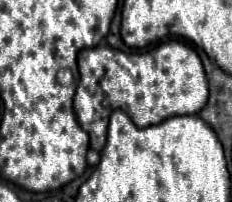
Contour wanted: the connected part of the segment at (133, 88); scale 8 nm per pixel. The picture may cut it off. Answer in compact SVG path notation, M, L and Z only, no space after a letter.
M167 41L145 53L123 53L113 47L83 49L77 55L79 83L75 91L75 115L91 139L91 149L105 147L107 121L115 109L123 109L137 127L157 125L173 115L195 115L207 103L207 77L195 49L183 41Z

